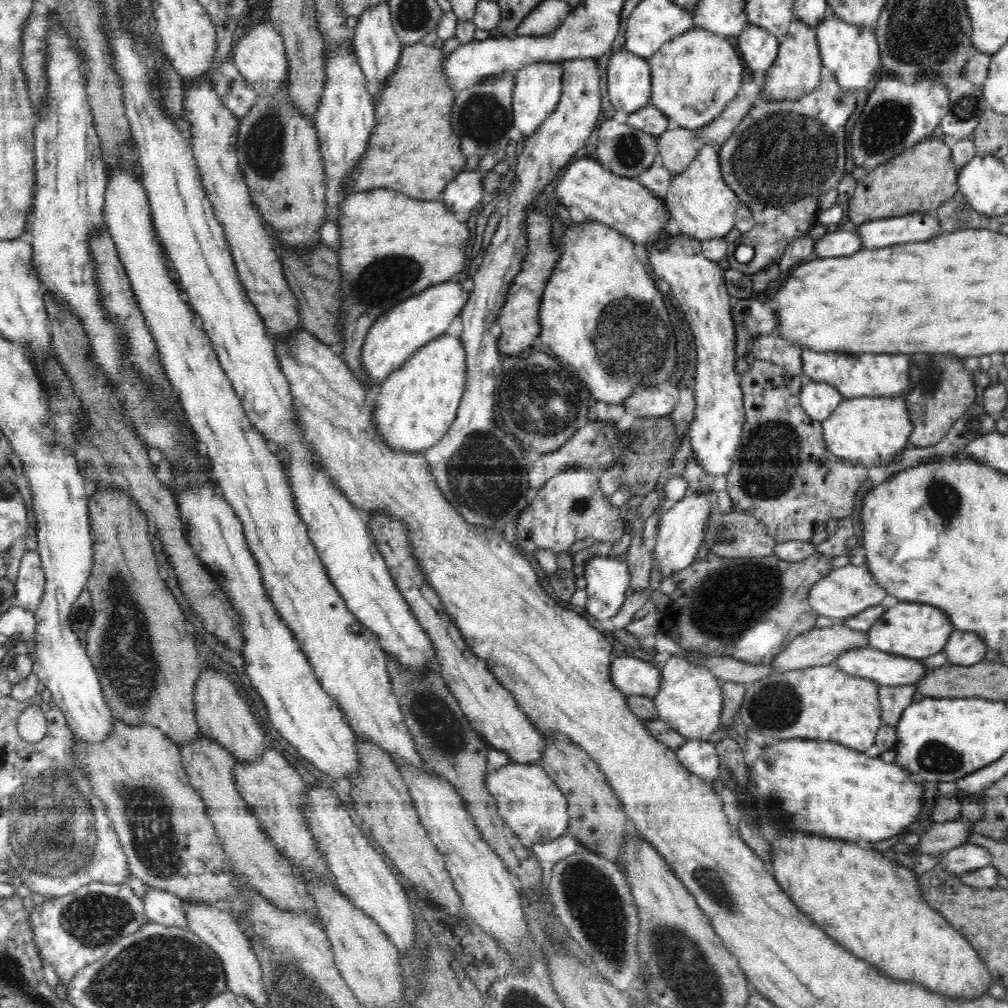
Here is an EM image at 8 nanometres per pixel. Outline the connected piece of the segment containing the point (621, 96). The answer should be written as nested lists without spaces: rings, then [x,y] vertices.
[[[626,50],[611,55],[607,68],[608,98],[615,110],[636,112],[650,104],[651,68],[646,58]]]

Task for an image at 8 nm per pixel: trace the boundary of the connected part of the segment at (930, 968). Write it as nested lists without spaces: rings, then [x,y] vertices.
[[[805,832],[779,834],[779,848],[771,846],[770,872],[798,910],[810,916],[844,950],[876,966],[884,976],[915,982],[936,994],[974,1000],[988,992],[993,984],[992,975],[964,936],[920,896],[918,875],[890,861],[880,850],[860,842],[822,838]]]

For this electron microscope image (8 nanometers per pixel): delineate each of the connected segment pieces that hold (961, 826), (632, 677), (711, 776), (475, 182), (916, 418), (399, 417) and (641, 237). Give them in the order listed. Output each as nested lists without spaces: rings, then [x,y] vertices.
[[[960,818],[945,824],[936,824],[919,838],[919,843],[913,846],[912,851],[919,854],[938,856],[939,853],[963,845],[969,835],[973,834],[971,822],[963,822]]]
[[[632,656],[616,657],[611,662],[610,677],[614,687],[626,695],[656,697],[662,680],[661,670],[643,659]]]
[[[688,740],[675,752],[680,764],[702,780],[711,783],[719,778],[720,763],[714,743]]]
[[[478,169],[463,170],[447,184],[440,202],[444,202],[452,213],[473,211],[484,194],[482,177]]]
[[[936,354],[928,374],[918,382],[910,394],[904,396],[907,413],[913,429],[908,439],[909,448],[926,448],[940,442],[952,424],[964,416],[964,412],[976,400],[975,380],[971,370],[964,367],[964,360],[948,354]]]
[[[441,335],[418,348],[373,395],[373,423],[383,441],[396,452],[425,452],[448,432],[466,384],[466,355],[460,338]]]
[[[591,156],[570,162],[564,170],[564,175],[555,184],[556,197],[564,207],[577,206],[584,213],[587,220],[604,224],[620,232],[623,236],[632,240],[634,244],[644,245],[654,242],[654,240],[662,240],[664,236],[672,236],[666,233],[666,226],[670,222],[670,213],[666,211],[665,201],[652,195],[652,192],[639,183],[638,178],[618,176]]]

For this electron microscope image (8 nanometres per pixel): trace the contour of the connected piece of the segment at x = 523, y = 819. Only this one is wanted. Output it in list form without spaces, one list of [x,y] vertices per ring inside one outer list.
[[[508,763],[487,771],[485,787],[495,800],[504,825],[514,831],[524,846],[530,848],[533,844],[547,843],[566,834],[570,826],[566,797],[540,764]]]

